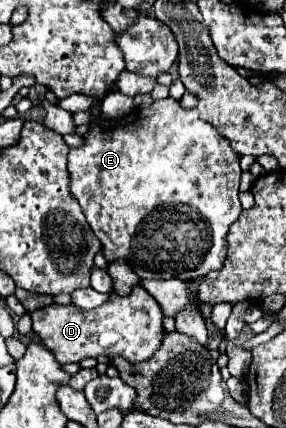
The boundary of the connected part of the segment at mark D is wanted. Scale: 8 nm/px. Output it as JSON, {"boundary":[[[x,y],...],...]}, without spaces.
{"boundary":[[[140,285],[132,289],[130,295],[118,297],[116,293],[110,295],[106,305],[98,309],[78,309],[74,305],[48,305],[34,313],[32,317],[32,331],[40,335],[42,343],[54,353],[58,363],[80,363],[86,357],[98,355],[122,355],[132,363],[146,361],[154,355],[162,341],[162,311],[154,297],[146,293]]]}

